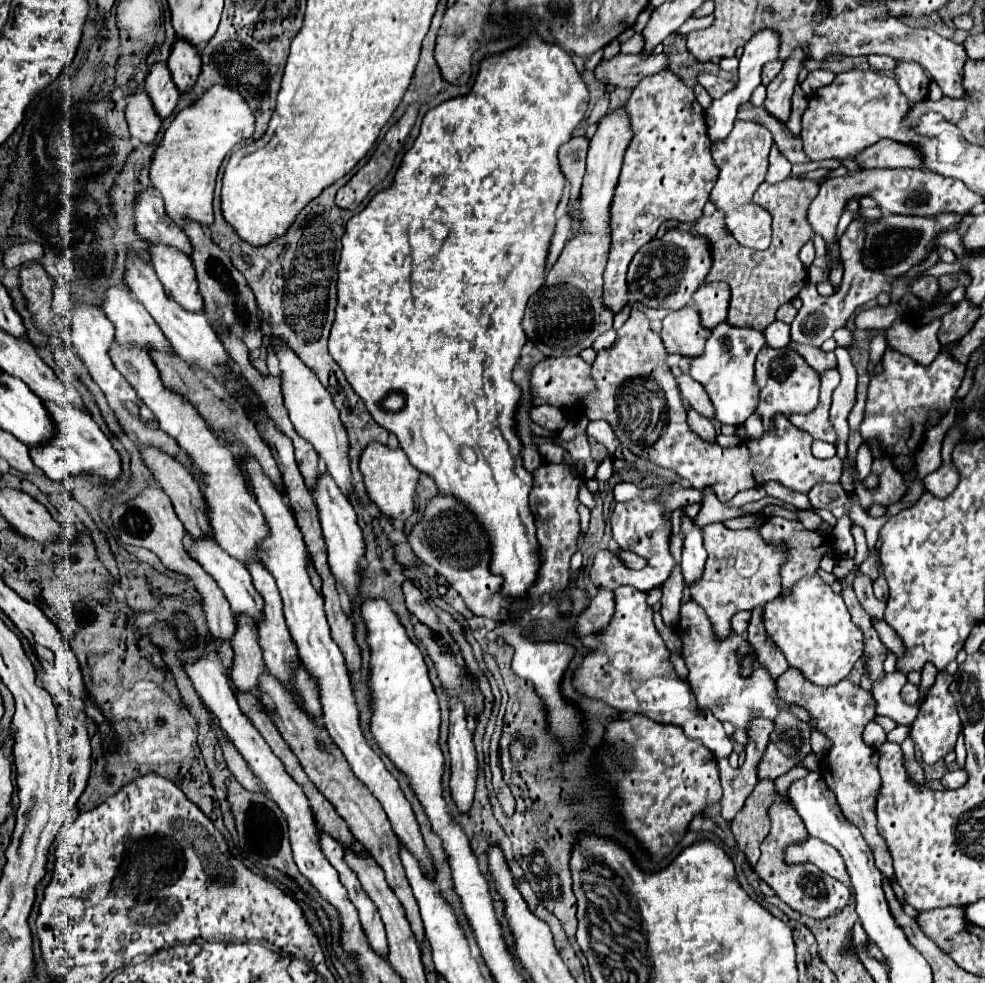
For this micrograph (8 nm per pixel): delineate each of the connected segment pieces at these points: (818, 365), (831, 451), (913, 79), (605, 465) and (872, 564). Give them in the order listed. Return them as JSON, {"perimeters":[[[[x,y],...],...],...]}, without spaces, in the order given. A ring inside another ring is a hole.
{"perimeters":[[[[790,343],[788,347],[792,347],[794,351],[798,351],[798,353],[806,359],[806,363],[808,363],[814,371],[818,371],[818,373],[836,367],[836,357],[834,357],[834,353],[826,353],[826,351],[818,349],[818,347],[812,347],[812,345],[796,345],[796,343]]],[[[814,441],[812,443],[812,451],[820,459],[826,459],[826,457],[834,457],[836,455],[836,447],[832,443],[822,443],[822,441]]],[[[898,61],[894,73],[906,99],[914,105],[922,103],[922,99],[928,95],[928,83],[930,83],[924,69],[914,61]]],[[[605,458],[604,461],[598,466],[594,479],[598,481],[606,482],[612,476],[613,464],[610,458]]],[[[868,555],[868,559],[858,567],[858,571],[862,573],[862,575],[866,575],[866,577],[870,577],[872,581],[878,577],[878,569],[876,569],[876,557],[878,555]]]]}

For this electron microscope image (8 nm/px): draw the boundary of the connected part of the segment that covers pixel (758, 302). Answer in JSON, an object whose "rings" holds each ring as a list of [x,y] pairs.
{"rings":[[[794,175],[786,177],[782,183],[762,183],[758,187],[758,191],[754,193],[754,203],[762,205],[772,215],[772,245],[766,251],[742,247],[728,232],[718,211],[712,217],[698,219],[698,225],[692,231],[706,235],[714,247],[714,265],[710,269],[710,275],[706,275],[706,281],[724,281],[732,289],[730,313],[726,319],[730,321],[730,325],[748,325],[758,331],[766,329],[774,321],[778,307],[792,301],[806,285],[808,271],[802,265],[798,253],[812,237],[812,227],[808,223],[806,211],[818,193],[818,187],[818,181],[800,179]]]}

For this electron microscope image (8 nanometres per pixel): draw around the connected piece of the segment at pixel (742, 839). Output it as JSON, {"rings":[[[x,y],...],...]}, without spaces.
{"rings":[[[762,779],[758,781],[750,797],[746,799],[742,811],[730,823],[736,843],[740,851],[746,855],[746,859],[750,861],[750,865],[756,865],[760,857],[760,843],[770,833],[770,813],[768,811],[776,801],[790,805],[788,797],[780,795],[774,789],[774,779]]]}

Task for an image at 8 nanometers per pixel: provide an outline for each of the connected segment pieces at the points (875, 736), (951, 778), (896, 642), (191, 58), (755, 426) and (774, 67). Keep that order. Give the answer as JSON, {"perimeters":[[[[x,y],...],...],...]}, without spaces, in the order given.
{"perimeters":[[[[874,719],[864,727],[864,737],[862,737],[870,747],[878,749],[882,745],[882,741],[886,741],[886,733]]],[[[964,769],[948,771],[948,773],[944,773],[944,777],[942,777],[942,785],[944,785],[946,789],[960,789],[962,785],[966,785],[966,781],[968,781],[968,773],[966,773]]],[[[874,623],[874,629],[880,635],[880,641],[892,651],[896,653],[896,657],[904,657],[904,645],[900,641],[900,637],[886,625],[886,623]]],[[[176,39],[176,45],[168,59],[168,69],[178,91],[188,93],[200,75],[200,55],[194,53],[194,47],[182,43],[182,39]]],[[[756,415],[748,417],[746,423],[744,423],[744,437],[746,437],[746,439],[760,439],[762,435],[764,435],[764,431],[762,431],[760,419],[758,419]]],[[[780,59],[774,61],[774,63],[766,63],[766,67],[762,69],[762,85],[770,83],[780,73],[780,69],[782,69],[782,61]]]]}

